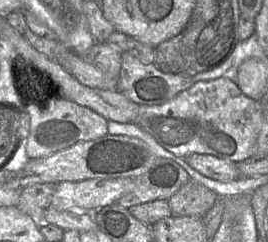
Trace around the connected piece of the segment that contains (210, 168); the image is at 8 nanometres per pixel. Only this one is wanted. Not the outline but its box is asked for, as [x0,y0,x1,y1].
[184,153,240,182]

